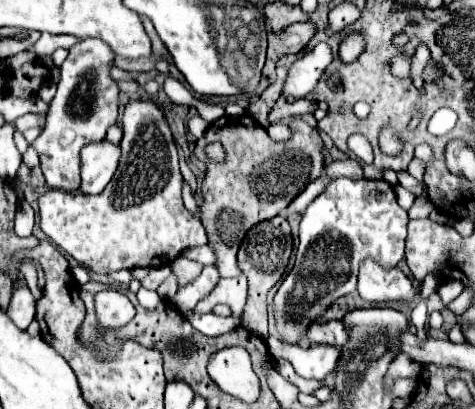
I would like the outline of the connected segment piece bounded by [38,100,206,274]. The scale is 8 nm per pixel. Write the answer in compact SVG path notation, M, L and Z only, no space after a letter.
M132 100L126 104L124 116L124 138L120 166L110 180L110 184L98 196L84 196L80 192L62 192L48 190L40 196L40 226L46 236L60 246L66 254L70 254L78 264L98 272L108 274L110 270L122 268L160 268L174 262L186 248L204 246L206 230L196 214L186 210L182 202L182 174L178 170L178 154L172 132L162 110L152 100Z

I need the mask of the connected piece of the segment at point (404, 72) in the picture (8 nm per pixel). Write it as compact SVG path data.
M396 54L396 56L390 60L392 76L396 76L396 78L412 78L410 64L412 64L412 56L410 56L410 54Z

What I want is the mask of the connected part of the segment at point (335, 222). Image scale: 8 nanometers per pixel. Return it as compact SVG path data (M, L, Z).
M332 178L328 186L312 200L306 208L302 222L300 222L300 244L296 252L296 264L292 272L282 282L280 290L274 296L274 314L276 314L276 328L284 342L298 344L306 328L316 322L322 312L340 296L350 294L356 290L358 282L358 268L360 262L372 258L380 262L384 268L394 268L404 258L404 240L406 240L406 224L408 214L396 202L394 188L384 180L352 180L352 178Z

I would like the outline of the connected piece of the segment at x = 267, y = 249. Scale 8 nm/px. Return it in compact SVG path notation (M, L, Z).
M282 214L252 226L252 230L248 230L248 234L244 236L244 242L240 244L238 266L248 276L248 302L244 308L242 326L260 338L268 338L268 310L266 310L268 292L286 272L290 254L292 254L292 234L290 224Z

